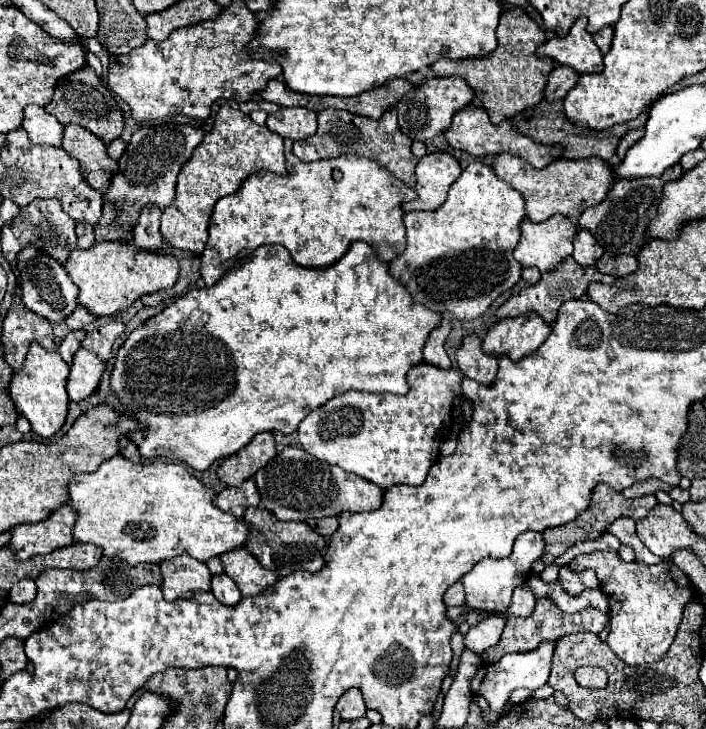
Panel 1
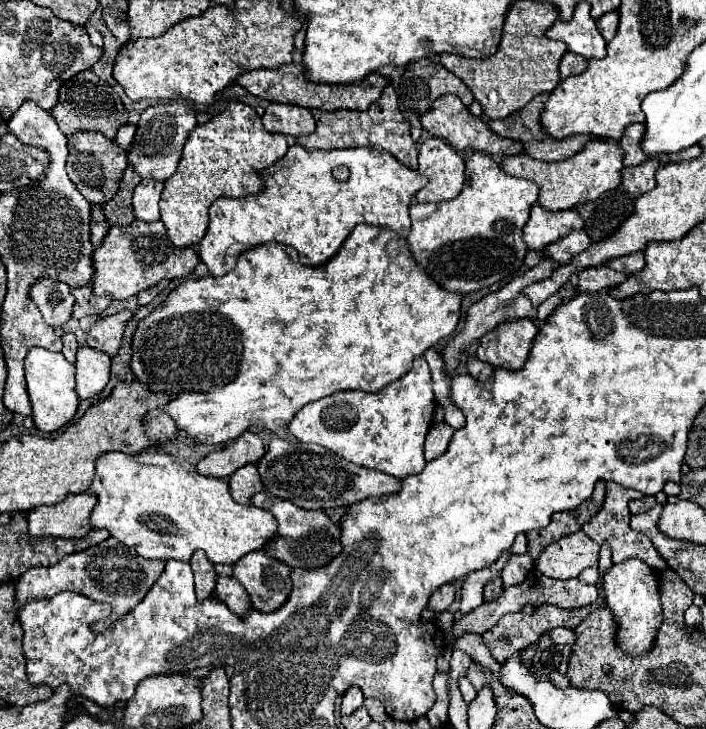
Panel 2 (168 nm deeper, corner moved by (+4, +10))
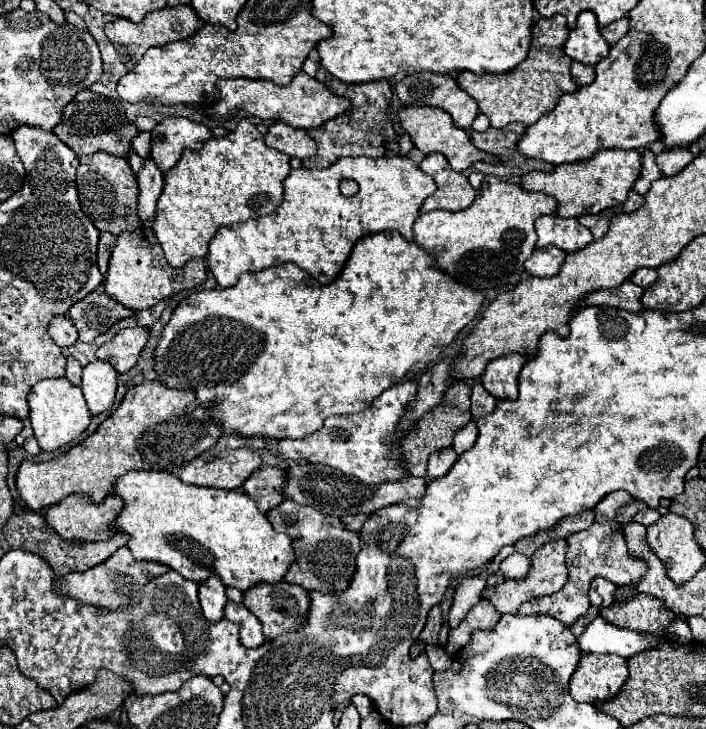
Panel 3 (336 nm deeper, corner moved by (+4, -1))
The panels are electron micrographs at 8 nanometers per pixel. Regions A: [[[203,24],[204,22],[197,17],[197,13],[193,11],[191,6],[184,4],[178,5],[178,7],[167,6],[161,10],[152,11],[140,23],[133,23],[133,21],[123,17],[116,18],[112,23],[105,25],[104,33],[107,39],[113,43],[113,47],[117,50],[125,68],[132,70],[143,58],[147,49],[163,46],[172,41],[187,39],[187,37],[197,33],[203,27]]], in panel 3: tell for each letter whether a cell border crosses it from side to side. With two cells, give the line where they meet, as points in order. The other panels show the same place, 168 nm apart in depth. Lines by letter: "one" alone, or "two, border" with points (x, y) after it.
A: one

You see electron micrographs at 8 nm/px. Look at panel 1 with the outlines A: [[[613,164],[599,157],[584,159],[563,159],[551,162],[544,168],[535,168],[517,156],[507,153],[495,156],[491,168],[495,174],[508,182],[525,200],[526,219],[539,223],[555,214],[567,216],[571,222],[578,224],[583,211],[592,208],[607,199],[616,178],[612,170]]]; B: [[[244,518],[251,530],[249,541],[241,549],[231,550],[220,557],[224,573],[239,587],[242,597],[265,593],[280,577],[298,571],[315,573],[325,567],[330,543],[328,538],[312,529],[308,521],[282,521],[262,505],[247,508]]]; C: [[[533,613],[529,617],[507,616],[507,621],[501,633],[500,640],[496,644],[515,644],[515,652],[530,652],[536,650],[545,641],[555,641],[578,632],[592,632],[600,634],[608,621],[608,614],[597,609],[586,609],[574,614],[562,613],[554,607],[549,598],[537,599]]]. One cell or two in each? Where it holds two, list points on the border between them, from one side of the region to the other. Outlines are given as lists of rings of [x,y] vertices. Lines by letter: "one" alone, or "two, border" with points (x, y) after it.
A: one
B: two, border (244, 546), (263, 566), (271, 569), (279, 577)
C: one

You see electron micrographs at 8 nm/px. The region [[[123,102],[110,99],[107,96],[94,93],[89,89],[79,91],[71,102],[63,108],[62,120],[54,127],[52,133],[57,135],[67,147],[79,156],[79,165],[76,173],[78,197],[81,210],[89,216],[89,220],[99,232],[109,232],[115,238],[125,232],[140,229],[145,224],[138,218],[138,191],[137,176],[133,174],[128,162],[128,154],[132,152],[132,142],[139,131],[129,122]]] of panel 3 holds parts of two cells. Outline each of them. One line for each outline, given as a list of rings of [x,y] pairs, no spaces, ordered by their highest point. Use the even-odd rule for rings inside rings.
[[[84,89],[63,108],[62,120],[54,127],[52,133],[57,135],[57,138],[72,149],[79,158],[98,152],[109,153],[115,157],[127,157],[133,151],[133,139],[140,132],[129,122],[125,110],[123,102]]]
[[[98,152],[80,157],[79,162],[76,184],[81,210],[89,216],[89,220],[99,232],[109,232],[118,238],[125,232],[136,231],[145,225],[138,218],[139,186],[127,157]]]

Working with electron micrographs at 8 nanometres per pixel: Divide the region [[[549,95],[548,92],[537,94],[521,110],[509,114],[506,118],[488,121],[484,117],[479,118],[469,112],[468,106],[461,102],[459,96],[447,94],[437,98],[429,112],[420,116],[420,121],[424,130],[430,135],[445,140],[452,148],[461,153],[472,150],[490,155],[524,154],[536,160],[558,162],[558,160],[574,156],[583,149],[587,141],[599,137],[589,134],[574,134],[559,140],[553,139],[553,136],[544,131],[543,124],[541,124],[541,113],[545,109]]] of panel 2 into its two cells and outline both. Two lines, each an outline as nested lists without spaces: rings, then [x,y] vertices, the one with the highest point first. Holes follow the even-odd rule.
[[[548,92],[537,94],[521,110],[513,112],[503,119],[490,120],[488,124],[498,136],[518,140],[518,142],[522,143],[524,155],[545,162],[558,162],[558,160],[565,160],[574,156],[583,149],[587,141],[598,139],[599,137],[589,134],[574,134],[559,140],[553,139],[553,136],[544,131],[543,124],[541,124],[541,113],[545,109],[549,95],[550,93]]]
[[[447,94],[437,98],[429,112],[420,116],[421,125],[430,135],[445,140],[455,150],[465,153],[467,150],[484,152],[490,155],[503,154],[513,156],[524,154],[522,143],[498,136],[488,124],[484,117],[475,116],[469,112],[468,106],[461,102],[459,96]]]

